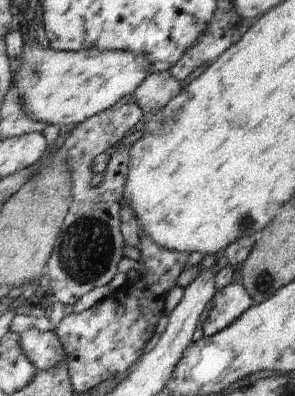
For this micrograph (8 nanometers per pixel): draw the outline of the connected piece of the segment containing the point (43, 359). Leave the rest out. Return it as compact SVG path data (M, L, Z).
M32 328L19 333L18 341L24 355L40 371L48 371L65 362L65 351L55 332Z

